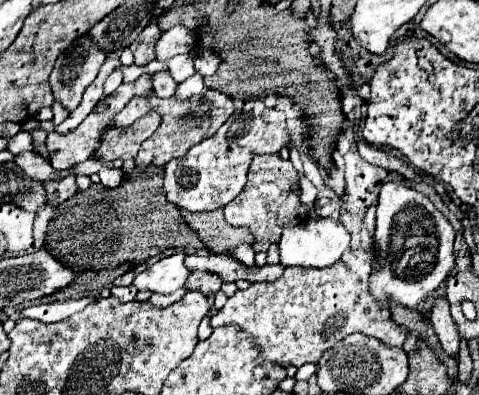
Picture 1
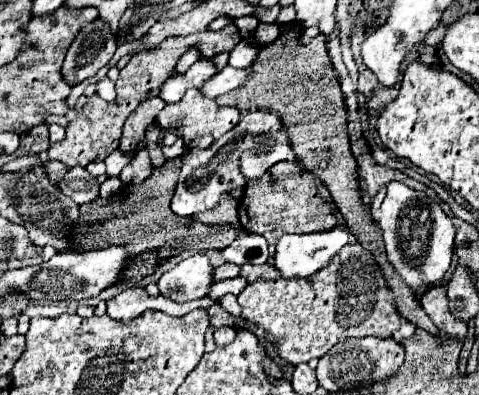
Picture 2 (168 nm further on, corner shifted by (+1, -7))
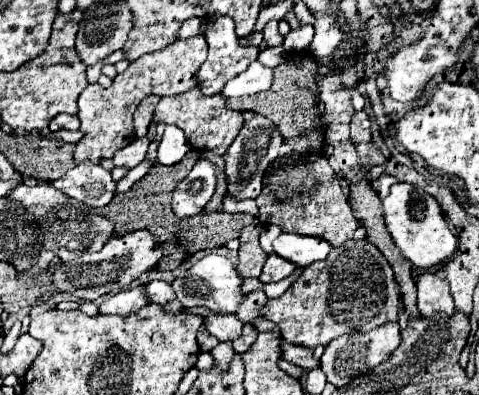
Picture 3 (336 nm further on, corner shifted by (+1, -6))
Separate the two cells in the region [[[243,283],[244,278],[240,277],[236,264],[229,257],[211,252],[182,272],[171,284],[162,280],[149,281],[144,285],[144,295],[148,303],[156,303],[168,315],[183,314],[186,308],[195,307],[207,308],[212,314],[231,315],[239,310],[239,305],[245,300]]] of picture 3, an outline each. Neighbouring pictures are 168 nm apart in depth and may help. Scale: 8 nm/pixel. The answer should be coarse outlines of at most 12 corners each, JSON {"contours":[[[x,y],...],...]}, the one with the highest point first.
{"contours":[[[211,252],[171,286],[185,308],[231,315],[245,300],[236,264]],[[149,281],[144,285],[148,303],[168,315],[186,310],[171,284]]]}

